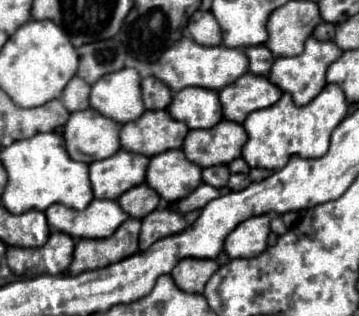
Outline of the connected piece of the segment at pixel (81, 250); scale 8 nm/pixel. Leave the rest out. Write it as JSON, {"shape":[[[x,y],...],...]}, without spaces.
{"shape":[[[127,218],[113,236],[103,240],[79,240],[75,244],[73,262],[69,266],[69,274],[77,276],[85,270],[95,270],[113,262],[119,262],[121,258],[133,256],[137,248],[137,238],[141,230],[141,220]]]}

